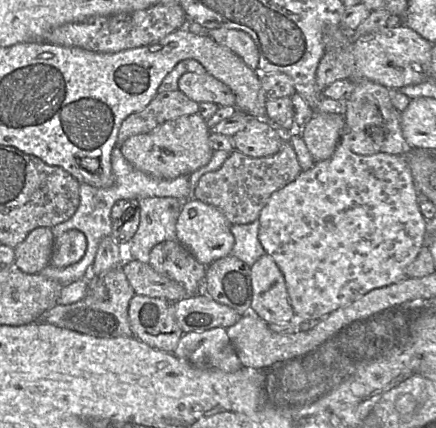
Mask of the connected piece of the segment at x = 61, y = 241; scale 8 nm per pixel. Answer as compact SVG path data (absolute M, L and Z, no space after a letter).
M77 229L68 230L55 239L49 264L58 268L72 265L84 256L86 248L85 235Z

